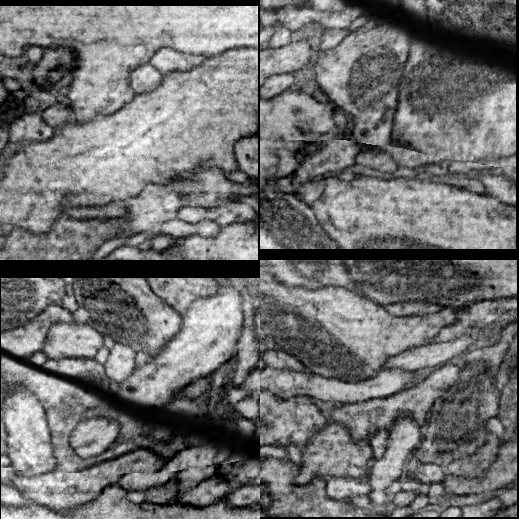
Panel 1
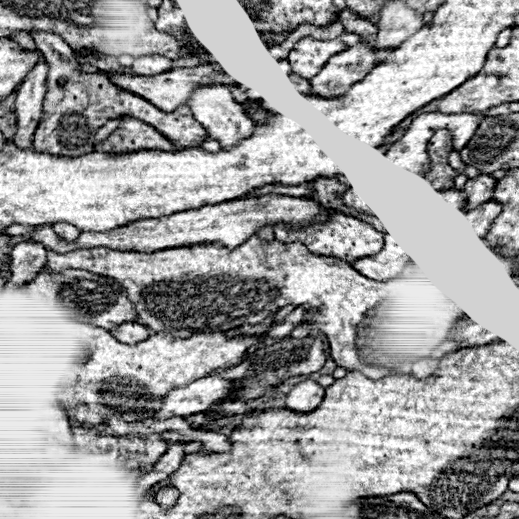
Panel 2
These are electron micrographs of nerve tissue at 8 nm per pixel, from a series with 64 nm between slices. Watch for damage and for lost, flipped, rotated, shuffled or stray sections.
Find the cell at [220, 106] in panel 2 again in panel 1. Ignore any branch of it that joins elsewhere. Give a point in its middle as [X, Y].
[28, 445]

